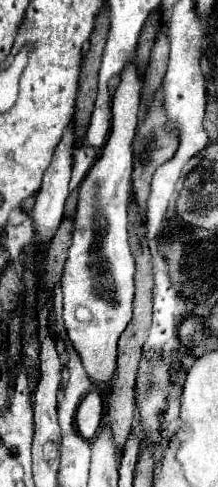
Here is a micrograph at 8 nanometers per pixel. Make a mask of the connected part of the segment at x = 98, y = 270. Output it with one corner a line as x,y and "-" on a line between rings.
127,64
113,96
109,138
79,188
73,244
61,276
65,328
95,384
113,378
117,368
117,340
131,320
135,264
127,242
127,200
133,172
131,142
139,124
139,94
141,82
135,64

